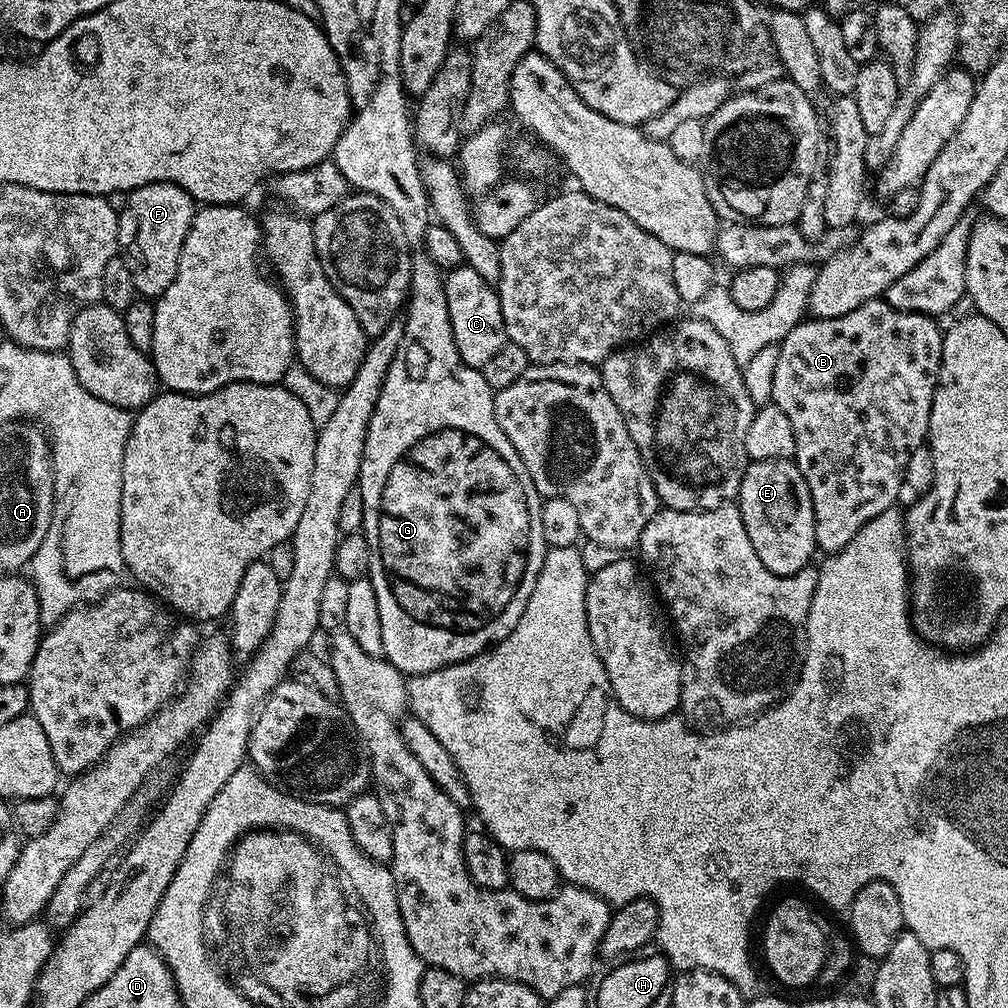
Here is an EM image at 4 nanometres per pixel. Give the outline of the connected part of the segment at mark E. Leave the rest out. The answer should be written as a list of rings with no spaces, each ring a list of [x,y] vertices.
[[[792,460],[751,461],[742,478],[738,507],[746,526],[746,534],[750,534],[750,542],[754,542],[754,550],[758,550],[758,558],[762,558],[762,566],[766,566],[766,570],[779,576],[792,576],[798,570],[809,567],[811,560],[808,559],[812,552],[817,551],[814,506],[810,490],[806,486],[806,478],[802,478],[798,466]]]

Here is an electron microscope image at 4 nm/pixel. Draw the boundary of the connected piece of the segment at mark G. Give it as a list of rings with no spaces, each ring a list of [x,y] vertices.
[[[423,250],[413,251],[411,255],[412,277],[410,295],[406,301],[408,316],[406,315],[404,320],[402,346],[398,346],[398,354],[394,354],[394,362],[390,362],[390,370],[386,374],[382,394],[378,394],[378,406],[370,418],[358,481],[364,507],[362,531],[370,546],[367,579],[372,581],[374,594],[378,594],[378,618],[382,618],[383,659],[389,660],[399,672],[404,673],[405,677],[421,676],[439,668],[460,664],[463,660],[471,660],[472,657],[489,651],[501,640],[505,640],[514,630],[514,626],[518,626],[518,618],[522,618],[522,610],[526,610],[526,602],[530,602],[530,594],[542,570],[546,551],[542,538],[541,494],[534,486],[530,474],[526,474],[526,466],[522,466],[522,458],[518,458],[518,450],[510,446],[510,438],[506,438],[506,434],[502,434],[502,426],[498,426],[492,401],[494,393],[486,382],[483,371],[466,366],[466,362],[460,360],[450,326],[442,270]]]

